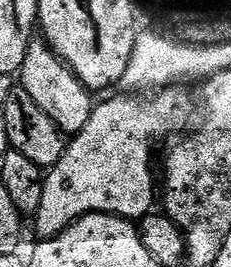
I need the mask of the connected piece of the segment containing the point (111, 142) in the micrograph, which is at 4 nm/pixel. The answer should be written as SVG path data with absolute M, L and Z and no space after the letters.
M162 88L153 96L126 96L99 101L88 124L67 141L66 151L56 165L45 171L44 196L40 208L32 215L39 239L54 238L76 220L89 214L114 214L118 218L141 220L154 206L154 145L161 138L174 134L190 118L190 98L182 88Z

